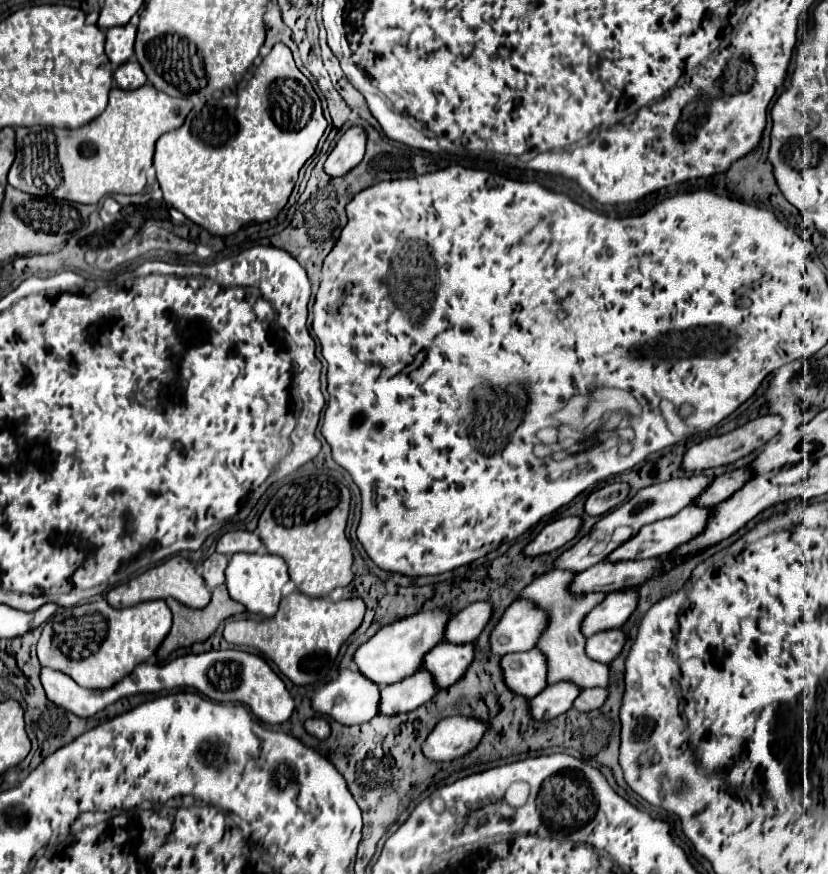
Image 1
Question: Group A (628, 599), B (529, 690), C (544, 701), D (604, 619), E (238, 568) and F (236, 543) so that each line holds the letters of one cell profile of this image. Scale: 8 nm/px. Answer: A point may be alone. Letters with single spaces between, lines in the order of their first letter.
A D
B
C
E
F

